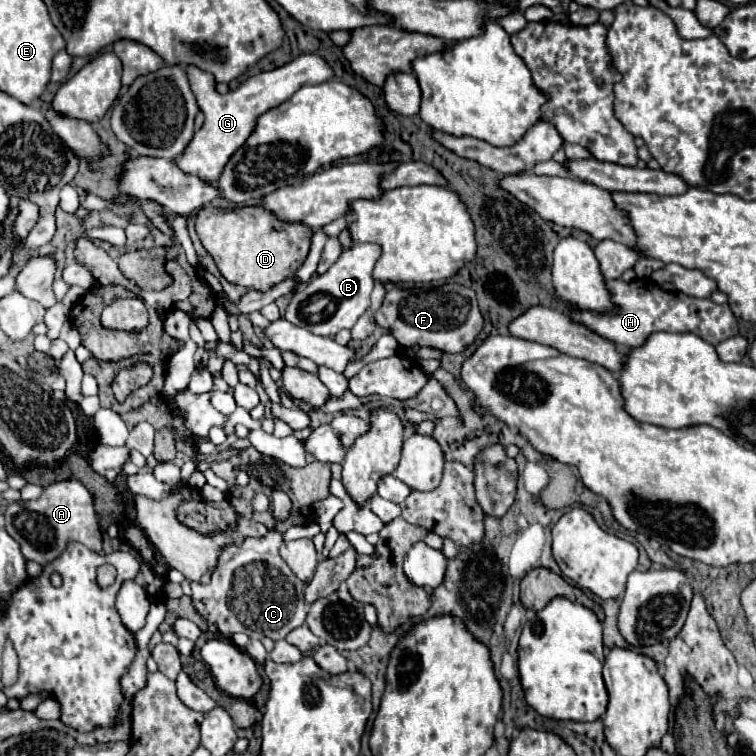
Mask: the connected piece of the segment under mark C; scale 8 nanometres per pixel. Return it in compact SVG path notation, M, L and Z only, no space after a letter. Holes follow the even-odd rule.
M268 531L266 537L248 537L244 543L228 545L222 549L218 565L208 585L192 583L192 601L196 611L218 627L218 633L230 637L234 633L246 633L252 639L270 637L274 641L284 639L292 629L304 625L308 607L304 603L304 583L290 571L278 549L282 545L282 533ZM262 561L272 567L246 567Z

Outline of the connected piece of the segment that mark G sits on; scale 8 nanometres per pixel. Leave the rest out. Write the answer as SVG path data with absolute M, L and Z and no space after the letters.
M300 55L284 67L278 67L278 69L266 71L266 73L258 73L258 75L250 77L248 81L244 81L238 89L234 89L226 95L220 95L216 91L216 81L214 81L212 73L196 69L194 65L188 65L186 73L188 73L190 89L196 97L196 103L206 119L204 119L204 125L194 133L192 141L188 143L188 149L184 149L184 153L180 157L176 157L174 163L178 165L180 171L192 173L192 175L200 177L202 181L216 181L220 177L224 165L228 163L232 153L244 145L248 135L254 131L256 119L262 113L288 101L300 87L310 85L310 83L324 83L334 77L330 65L318 55Z

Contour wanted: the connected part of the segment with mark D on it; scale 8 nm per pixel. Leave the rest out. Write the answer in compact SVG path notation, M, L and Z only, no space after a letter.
M200 209L196 215L196 233L228 283L256 291L268 291L272 285L294 275L310 251L308 227L300 223L288 223L286 229L260 227L254 219L248 221L238 211Z

